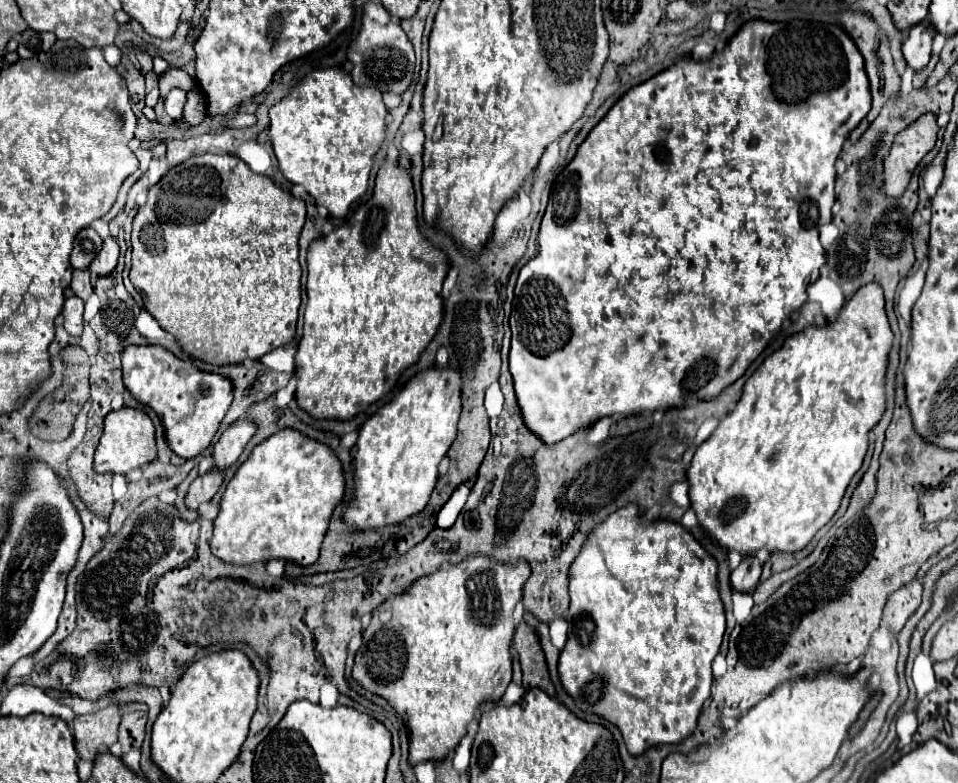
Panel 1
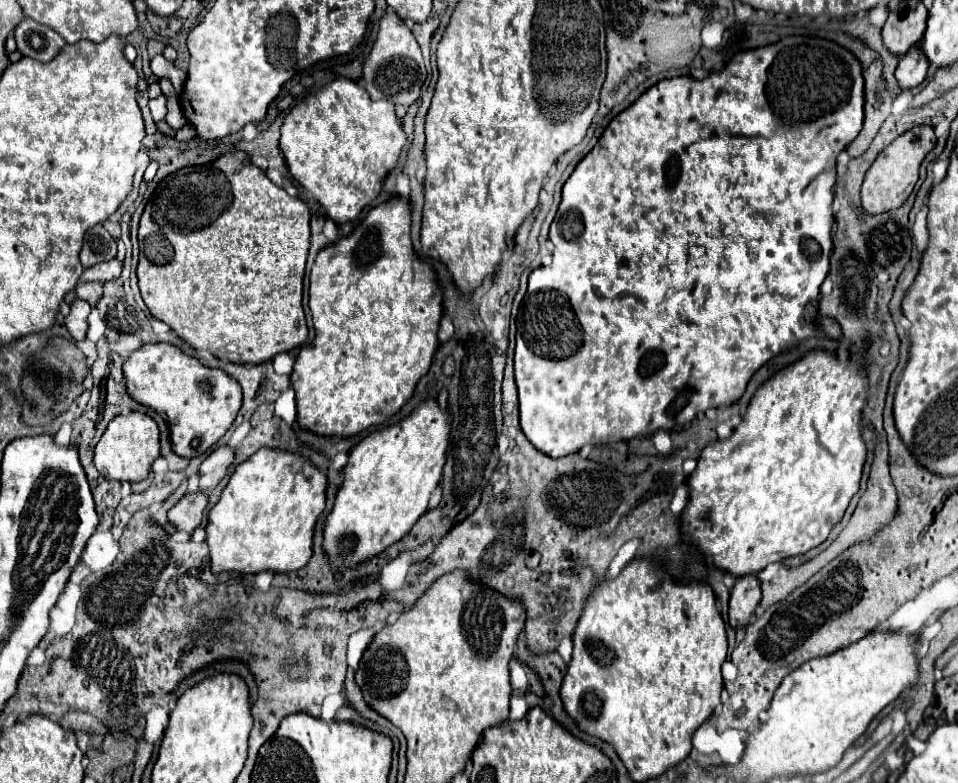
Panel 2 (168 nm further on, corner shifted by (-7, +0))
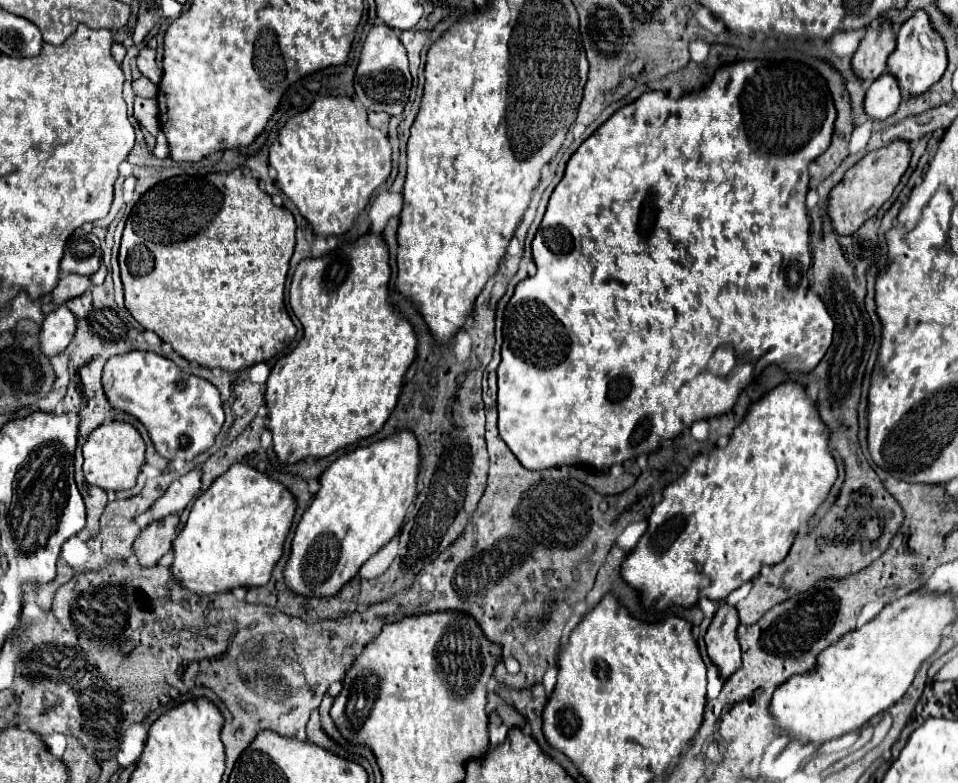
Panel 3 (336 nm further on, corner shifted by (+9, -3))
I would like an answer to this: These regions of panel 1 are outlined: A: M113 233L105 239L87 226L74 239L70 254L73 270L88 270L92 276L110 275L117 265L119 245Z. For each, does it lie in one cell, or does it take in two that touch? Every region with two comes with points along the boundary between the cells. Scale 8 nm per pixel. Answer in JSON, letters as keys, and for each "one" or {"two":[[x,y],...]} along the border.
{"A":{"two":[[102,240],[100,249],[90,261],[88,269]]}}

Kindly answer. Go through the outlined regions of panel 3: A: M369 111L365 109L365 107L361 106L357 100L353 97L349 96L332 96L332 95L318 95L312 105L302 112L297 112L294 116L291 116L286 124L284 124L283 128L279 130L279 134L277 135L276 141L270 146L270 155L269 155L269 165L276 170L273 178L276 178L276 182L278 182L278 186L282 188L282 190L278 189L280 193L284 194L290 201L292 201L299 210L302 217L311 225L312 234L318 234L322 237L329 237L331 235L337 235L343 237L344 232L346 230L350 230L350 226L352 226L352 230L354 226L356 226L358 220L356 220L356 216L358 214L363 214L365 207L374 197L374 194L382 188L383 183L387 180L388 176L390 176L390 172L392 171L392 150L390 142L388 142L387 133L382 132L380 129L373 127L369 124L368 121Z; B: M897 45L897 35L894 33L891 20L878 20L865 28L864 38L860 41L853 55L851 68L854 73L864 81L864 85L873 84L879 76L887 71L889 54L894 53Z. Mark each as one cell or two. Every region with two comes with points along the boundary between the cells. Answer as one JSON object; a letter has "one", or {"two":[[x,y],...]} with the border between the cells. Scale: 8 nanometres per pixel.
{"A":"one","B":"one"}

